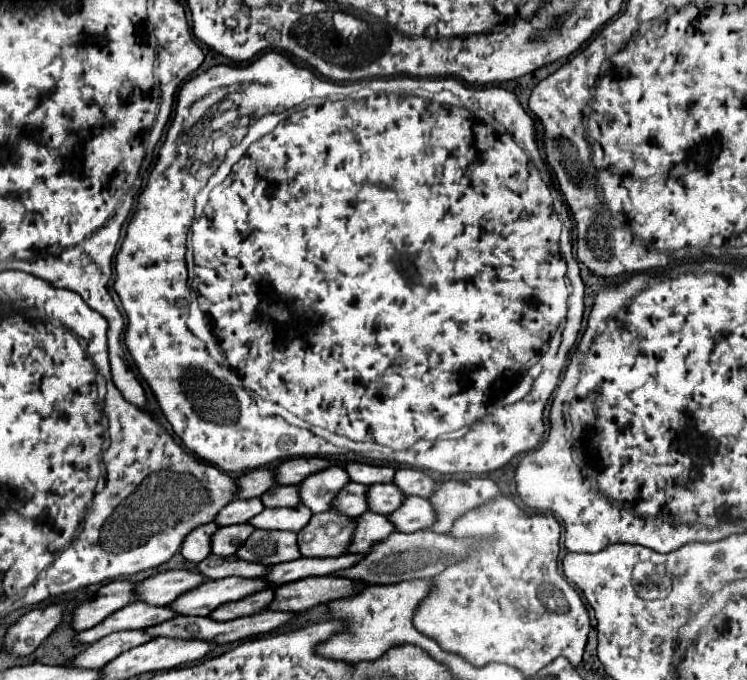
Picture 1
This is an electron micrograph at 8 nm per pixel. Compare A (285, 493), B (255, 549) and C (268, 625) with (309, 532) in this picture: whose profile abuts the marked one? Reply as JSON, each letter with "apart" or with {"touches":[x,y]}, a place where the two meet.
{"A":"apart","B":{"touches":[298,545]},"C":"apart"}

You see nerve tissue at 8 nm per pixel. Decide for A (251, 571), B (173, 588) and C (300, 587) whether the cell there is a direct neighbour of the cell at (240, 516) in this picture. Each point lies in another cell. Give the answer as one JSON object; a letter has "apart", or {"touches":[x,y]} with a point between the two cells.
{"A":"apart","B":"apart","C":"apart"}

